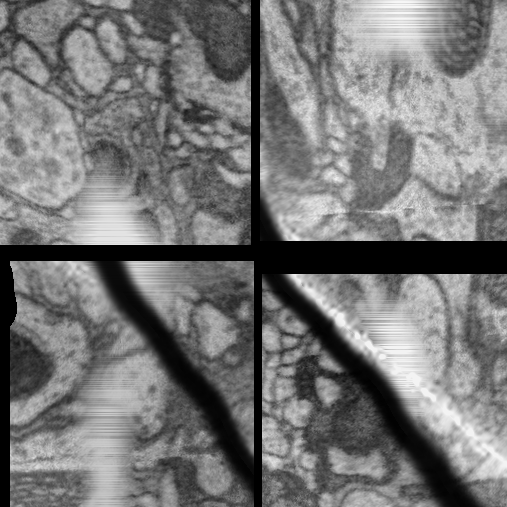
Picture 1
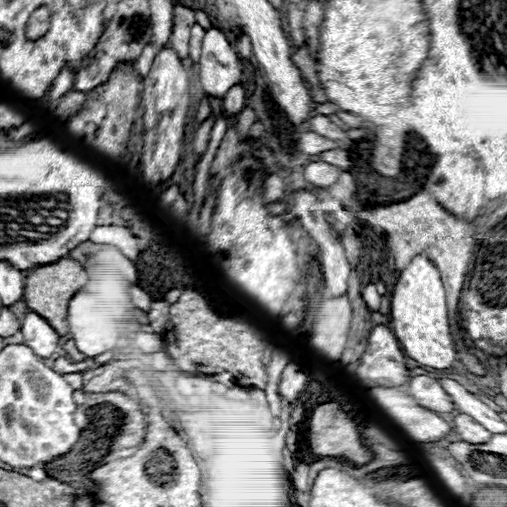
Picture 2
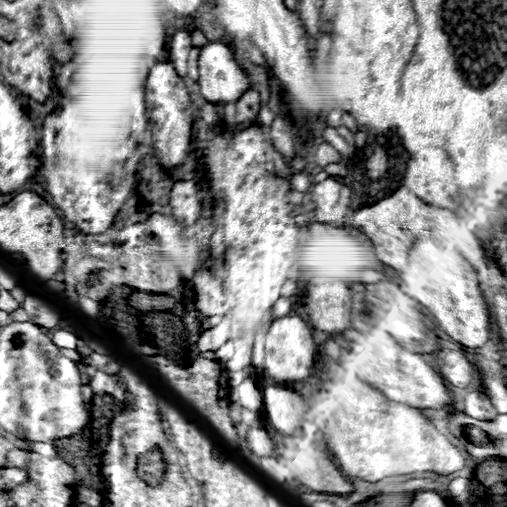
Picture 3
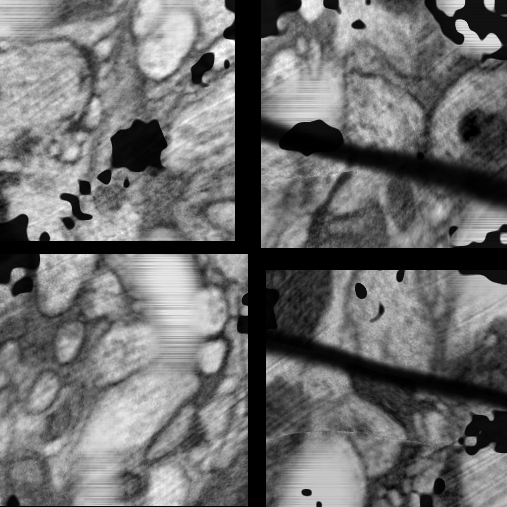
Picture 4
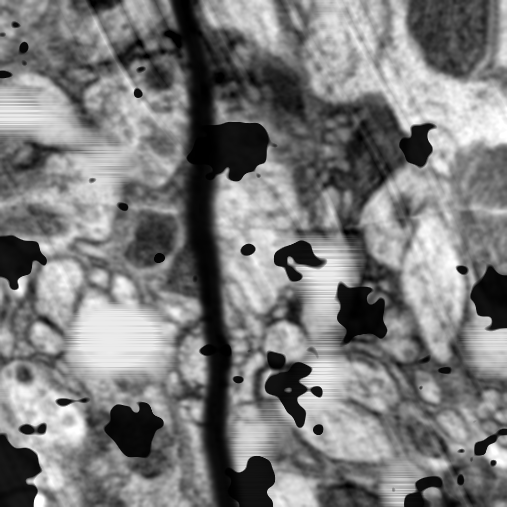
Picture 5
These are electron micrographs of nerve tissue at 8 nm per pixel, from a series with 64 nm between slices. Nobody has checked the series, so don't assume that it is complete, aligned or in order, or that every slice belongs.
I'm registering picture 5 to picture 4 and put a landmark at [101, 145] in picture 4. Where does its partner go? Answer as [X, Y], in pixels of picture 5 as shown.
[164, 412]

